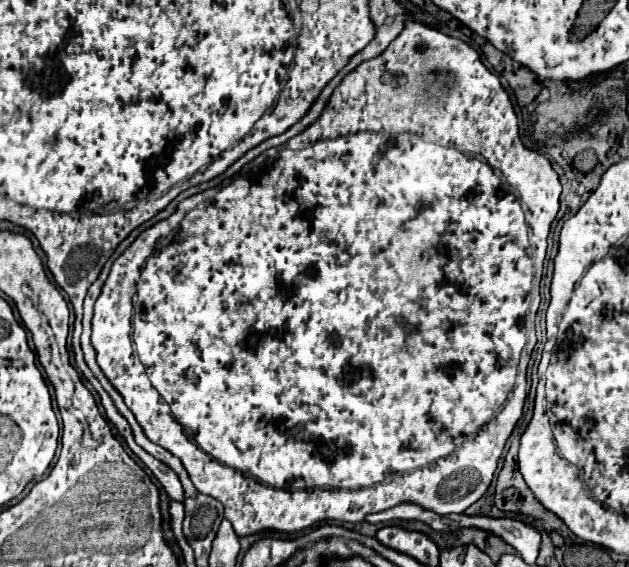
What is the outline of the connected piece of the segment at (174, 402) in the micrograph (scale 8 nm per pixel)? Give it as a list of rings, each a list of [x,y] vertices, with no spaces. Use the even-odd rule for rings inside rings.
[[[407,20],[407,22],[405,22],[405,26],[403,26],[403,30],[401,30],[401,34],[399,34],[399,38],[395,38],[395,42],[391,42],[391,46],[387,46],[387,50],[385,50],[385,52],[383,52],[383,54],[379,54],[379,56],[375,56],[375,58],[371,58],[371,60],[369,60],[369,62],[363,62],[363,64],[359,64],[359,68],[355,68],[355,70],[353,70],[353,72],[349,72],[349,74],[347,74],[347,76],[345,76],[345,78],[343,78],[343,80],[341,80],[341,84],[339,84],[339,86],[337,86],[337,88],[335,88],[335,92],[333,92],[333,94],[331,94],[331,98],[329,98],[329,102],[327,102],[327,106],[325,106],[325,108],[323,108],[323,114],[321,114],[321,116],[319,116],[319,120],[315,120],[315,122],[313,122],[313,124],[309,124],[309,126],[307,126],[307,128],[305,128],[305,130],[303,130],[303,132],[301,132],[301,134],[297,134],[297,136],[293,136],[293,138],[291,138],[291,140],[289,140],[289,142],[287,142],[287,144],[285,144],[285,148],[283,148],[283,150],[279,150],[279,154],[277,154],[277,158],[275,158],[275,160],[271,160],[271,162],[269,162],[269,164],[265,164],[265,166],[261,166],[261,168],[255,168],[255,170],[249,170],[249,172],[245,172],[245,174],[241,174],[241,176],[239,176],[239,178],[235,178],[235,180],[233,180],[233,182],[231,182],[231,184],[229,184],[229,186],[225,186],[225,188],[221,188],[221,190],[219,190],[219,192],[217,192],[217,194],[215,194],[215,196],[213,196],[213,198],[209,198],[209,196],[211,196],[211,192],[201,192],[201,194],[195,194],[195,196],[191,196],[191,198],[187,198],[187,200],[183,200],[183,202],[181,202],[181,204],[179,204],[179,206],[177,206],[177,210],[175,210],[175,214],[173,214],[173,216],[169,216],[169,218],[167,218],[167,220],[161,220],[161,222],[157,222],[157,224],[155,224],[155,226],[151,226],[151,228],[147,228],[147,230],[143,230],[143,232],[141,232],[141,234],[139,234],[139,236],[137,236],[137,240],[135,240],[135,242],[133,242],[133,244],[131,244],[131,246],[129,246],[129,248],[127,248],[127,250],[125,250],[125,252],[123,252],[123,254],[121,254],[121,256],[119,256],[119,258],[117,258],[117,260],[115,260],[115,262],[113,262],[113,268],[111,268],[111,276],[109,276],[109,278],[107,278],[107,282],[105,282],[105,286],[103,286],[103,290],[101,290],[101,294],[99,294],[99,298],[97,298],[97,302],[95,302],[95,314],[93,314],[93,334],[91,334],[91,342],[93,342],[93,346],[95,346],[95,352],[97,352],[97,364],[99,364],[99,366],[101,366],[101,370],[103,370],[103,372],[105,372],[105,376],[107,376],[107,378],[109,378],[109,382],[111,382],[111,384],[113,384],[113,386],[115,386],[115,388],[117,388],[117,390],[119,390],[119,394],[121,394],[121,396],[123,396],[123,400],[125,400],[125,402],[127,402],[127,406],[129,406],[129,408],[131,408],[131,412],[133,412],[133,414],[135,414],[135,418],[137,418],[137,420],[139,420],[139,422],[141,422],[141,426],[143,426],[143,432],[145,432],[145,434],[147,434],[147,438],[149,438],[149,440],[151,440],[151,442],[155,442],[155,444],[159,444],[159,446],[163,446],[163,448],[167,448],[167,450],[169,450],[169,452],[171,452],[171,454],[175,454],[175,456],[177,456],[177,458],[179,458],[179,460],[181,460],[181,462],[183,462],[183,466],[185,466],[185,470],[187,470],[187,472],[189,472],[189,478],[191,478],[191,482],[193,482],[193,484],[195,484],[195,486],[197,486],[197,490],[199,490],[199,492],[203,492],[203,494],[209,494],[209,496],[213,496],[213,498],[217,498],[217,500],[219,500],[219,502],[221,502],[221,504],[223,504],[223,506],[225,506],[225,518],[227,518],[227,520],[229,520],[229,522],[231,522],[231,524],[233,524],[233,530],[235,530],[235,532],[237,532],[237,534],[239,534],[239,536],[247,536],[247,534],[255,534],[255,532],[259,532],[259,530],[281,530],[281,532],[297,532],[297,530],[303,530],[303,528],[309,528],[309,526],[315,526],[315,522],[323,522],[323,520],[347,520],[347,522],[361,522],[361,520],[363,520],[363,518],[365,518],[365,514],[369,514],[369,512],[381,512],[381,510],[387,510],[387,508],[391,508],[391,506],[395,506],[395,504],[399,504],[399,502],[413,502],[413,504],[419,504],[419,506],[423,506],[423,508],[427,508],[427,510],[433,510],[433,512],[437,512],[437,514],[451,514],[451,512],[459,512],[459,514],[461,514],[461,512],[465,512],[465,510],[467,510],[467,508],[469,508],[469,506],[471,506],[471,504],[473,504],[473,502],[477,502],[477,500],[479,500],[479,498],[481,498],[481,496],[483,496],[483,494],[485,494],[485,492],[487,492],[487,488],[489,488],[489,484],[491,484],[491,480],[493,480],[493,474],[495,474],[495,470],[497,470],[497,462],[499,462],[499,458],[501,458],[501,454],[503,454],[503,448],[505,448],[505,442],[507,442],[507,438],[509,438],[509,436],[511,436],[511,432],[513,432],[513,426],[515,426],[515,424],[517,424],[517,420],[519,420],[519,418],[521,418],[521,412],[523,412],[523,407],[524,407],[524,404],[525,404],[525,400],[526,400],[526,397],[527,397],[527,389],[528,389],[528,384],[527,384],[527,379],[526,379],[526,378],[527,378],[527,377],[526,377],[526,372],[527,372],[527,367],[528,367],[528,364],[529,364],[529,361],[530,361],[530,359],[531,359],[531,354],[532,354],[532,351],[533,351],[533,349],[534,349],[534,347],[535,347],[535,345],[536,345],[536,343],[537,343],[537,337],[536,337],[536,331],[535,331],[535,317],[536,317],[536,313],[537,313],[537,311],[538,311],[538,308],[539,308],[539,305],[540,305],[540,302],[541,302],[541,297],[540,297],[540,292],[539,292],[539,289],[540,289],[540,288],[539,288],[539,285],[540,285],[540,281],[541,281],[541,266],[543,266],[543,260],[545,260],[545,246],[547,246],[547,236],[549,236],[549,228],[551,228],[551,222],[553,222],[553,220],[555,220],[555,216],[557,216],[557,210],[559,210],[559,194],[561,194],[561,184],[559,184],[559,178],[557,178],[557,174],[555,174],[555,170],[553,170],[553,168],[551,168],[551,164],[549,164],[549,160],[547,160],[547,158],[543,158],[543,156],[541,156],[541,154],[537,154],[537,152],[533,152],[533,150],[529,150],[529,148],[525,148],[525,146],[523,146],[523,142],[521,142],[521,138],[519,138],[519,126],[517,126],[517,116],[515,116],[515,110],[513,110],[513,104],[511,104],[511,100],[509,100],[509,94],[507,94],[507,92],[505,92],[505,90],[503,90],[503,86],[501,86],[501,82],[499,82],[499,78],[497,78],[497,76],[495,76],[495,74],[491,74],[491,72],[489,72],[489,70],[487,70],[487,68],[485,68],[485,66],[483,66],[483,64],[481,64],[481,60],[479,60],[479,54],[477,54],[477,52],[475,52],[475,50],[473,50],[473,48],[471,48],[471,46],[469,46],[469,44],[467,44],[467,42],[463,42],[463,40],[459,40],[459,38],[451,38],[451,36],[447,36],[447,34],[443,34],[443,32],[439,32],[439,30],[435,30],[435,28],[429,28],[429,26],[425,26],[425,24],[421,24],[421,22],[413,22],[413,20]],[[433,70],[449,70],[449,72],[451,72],[451,74],[453,74],[453,78],[455,78],[455,80],[457,80],[457,84],[455,84],[455,86],[453,86],[453,88],[451,88],[451,90],[455,90],[455,94],[449,94],[449,96],[437,96],[437,100],[433,100],[433,102],[431,102],[431,104],[429,104],[429,106],[433,106],[433,110],[419,110],[419,94],[415,94],[415,76],[427,76],[427,74],[429,74],[429,72],[433,72]],[[359,130],[363,130],[363,131],[373,131],[373,132],[379,132],[379,130],[385,130],[385,132],[379,132],[379,134],[367,134],[367,132],[363,132],[363,134],[353,134],[353,132],[359,132]],[[491,168],[493,168],[493,170],[499,170],[499,172],[501,172],[501,174],[503,174],[503,176],[505,176],[505,180],[507,180],[507,182],[509,182],[509,186],[511,186],[511,188],[513,188],[513,190],[515,190],[515,192],[517,192],[517,194],[519,194],[519,200],[517,200],[517,198],[515,198],[515,194],[511,194],[511,190],[509,190],[509,186],[507,186],[507,184],[505,184],[505,182],[503,182],[503,178],[501,178],[501,176],[499,176],[499,174],[497,174],[497,172],[491,172]],[[135,302],[139,302],[139,306],[141,306],[141,314],[137,314],[137,316],[135,316],[135,318],[133,318],[133,317],[134,317],[134,315],[135,315],[135,313],[136,313],[136,312],[135,312],[135,308],[134,308],[134,303],[135,303]],[[305,432],[311,432],[311,440],[305,440],[305,438],[271,438],[271,434],[305,434]]]

